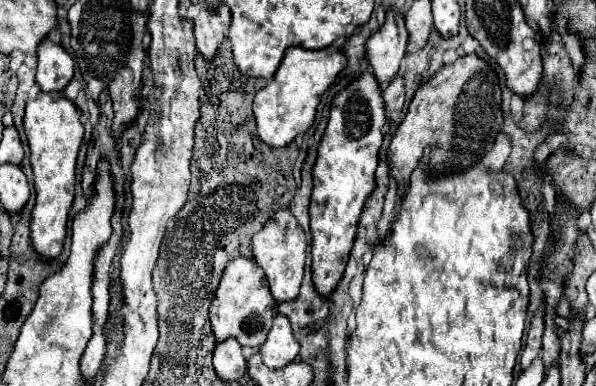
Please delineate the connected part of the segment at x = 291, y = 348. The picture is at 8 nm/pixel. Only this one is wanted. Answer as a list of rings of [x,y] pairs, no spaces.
[[[277,315],[273,327],[267,335],[267,341],[259,347],[261,359],[269,369],[281,369],[287,363],[295,361],[299,355],[299,343],[293,337],[291,325],[285,315]]]

